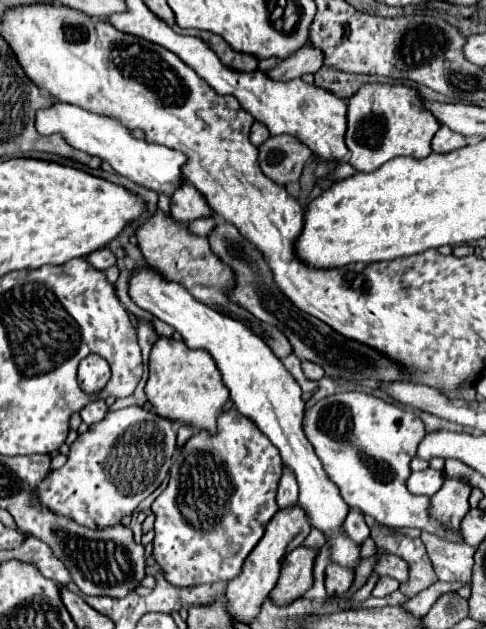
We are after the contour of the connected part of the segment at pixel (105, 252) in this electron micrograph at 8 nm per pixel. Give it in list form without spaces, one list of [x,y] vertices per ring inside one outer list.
[[[99,249],[97,253],[89,253],[89,257],[85,257],[85,261],[87,261],[89,265],[93,265],[95,269],[103,271],[103,269],[115,265],[115,255],[113,255],[109,249]]]

